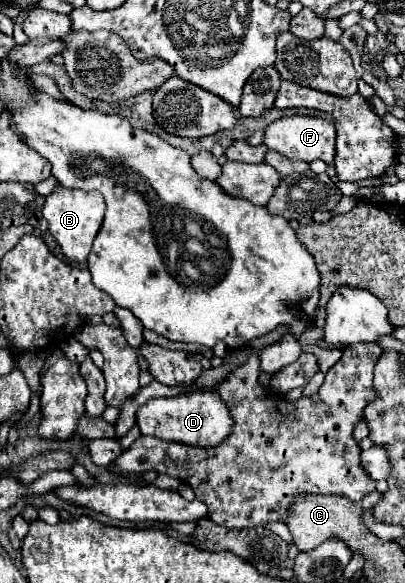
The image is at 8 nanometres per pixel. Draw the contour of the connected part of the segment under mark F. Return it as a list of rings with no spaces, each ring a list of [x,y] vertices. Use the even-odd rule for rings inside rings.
[[[283,117],[275,123],[271,123],[265,129],[265,145],[289,159],[299,161],[315,161],[321,159],[327,165],[333,165],[335,157],[335,125],[321,119],[321,117]]]

